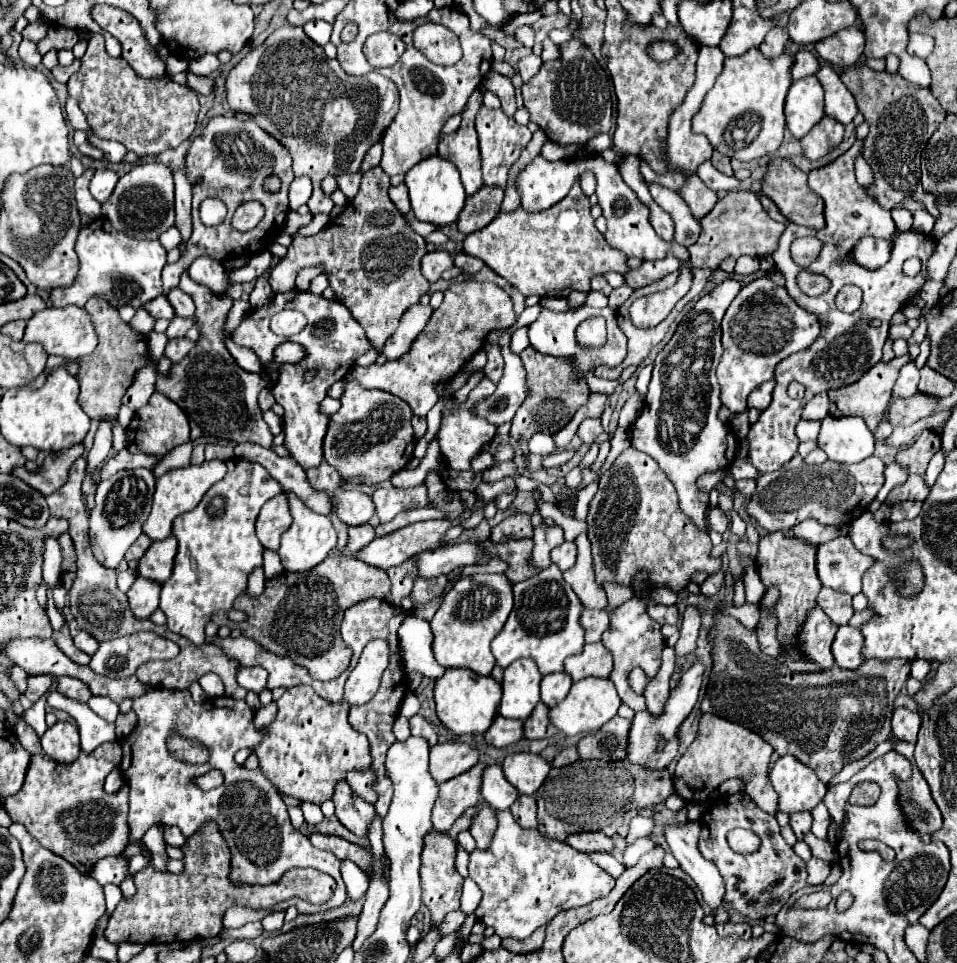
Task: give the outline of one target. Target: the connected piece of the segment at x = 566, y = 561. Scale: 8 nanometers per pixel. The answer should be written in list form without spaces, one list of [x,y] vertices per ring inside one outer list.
[[[564,542],[552,550],[552,562],[558,564],[560,570],[568,570],[576,562],[576,544],[574,542]]]

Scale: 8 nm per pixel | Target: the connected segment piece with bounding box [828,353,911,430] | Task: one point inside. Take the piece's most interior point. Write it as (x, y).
(867, 398)

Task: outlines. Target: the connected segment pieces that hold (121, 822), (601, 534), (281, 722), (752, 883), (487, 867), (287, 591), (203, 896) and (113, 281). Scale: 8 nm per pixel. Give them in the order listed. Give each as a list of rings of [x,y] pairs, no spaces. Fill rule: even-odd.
[[[100,744],[90,754],[80,756],[70,764],[60,764],[34,754],[20,792],[6,798],[4,808],[14,822],[20,822],[28,832],[50,852],[68,860],[82,874],[90,874],[92,866],[112,854],[124,852],[128,846],[128,786],[122,786],[116,794],[104,792],[104,778],[120,766],[120,744]]]
[[[632,446],[626,448],[600,478],[586,524],[592,542],[596,580],[600,582],[614,580],[630,586],[632,574],[648,570],[654,586],[664,584],[680,592],[694,572],[704,570],[712,574],[720,568],[720,558],[712,558],[710,536],[698,530],[680,510],[672,482],[648,454]]]
[[[296,686],[286,690],[276,706],[278,714],[262,728],[264,738],[254,748],[254,754],[260,760],[260,770],[280,792],[320,806],[334,796],[336,784],[346,780],[350,770],[370,768],[368,738],[350,726],[346,702],[328,702],[310,686]]]
[[[736,792],[716,798],[702,814],[700,826],[702,832],[698,838],[698,850],[706,860],[716,864],[716,868],[724,878],[726,884],[724,902],[732,904],[732,908],[742,916],[746,916],[748,920],[762,920],[770,914],[776,916],[780,908],[786,904],[786,900],[796,890],[806,886],[806,876],[808,876],[806,862],[782,838],[776,816],[760,810],[748,794]],[[732,828],[752,830],[760,838],[760,848],[752,854],[734,852],[726,840],[726,834]]]
[[[510,810],[498,812],[496,818],[498,818],[498,828],[496,828],[496,834],[494,834],[494,840],[492,840],[492,848],[488,848],[488,852],[474,850],[470,854],[468,870],[470,870],[470,878],[484,892],[484,898],[482,898],[482,902],[476,908],[474,914],[482,924],[492,926],[500,938],[510,936],[510,938],[516,938],[516,940],[524,940],[536,928],[546,926],[558,912],[590,904],[596,898],[608,896],[610,890],[614,888],[616,880],[606,870],[602,870],[598,864],[594,864],[588,854],[576,852],[566,842],[546,838],[538,830],[522,828],[514,820]]]
[[[332,550],[332,556],[308,572],[282,572],[266,580],[260,596],[242,592],[234,600],[236,610],[246,610],[248,620],[238,624],[242,636],[252,638],[260,646],[290,656],[305,667],[316,680],[332,680],[340,676],[352,658],[352,650],[340,636],[344,610],[364,598],[386,598],[390,594],[390,578],[384,570],[370,566],[354,556]]]
[[[206,824],[204,828],[200,828],[192,838],[186,840],[186,844],[182,846],[184,852],[184,864],[186,870],[182,874],[170,874],[170,872],[156,872],[152,866],[144,868],[142,872],[138,872],[134,876],[136,882],[136,896],[130,900],[122,900],[118,904],[118,908],[114,910],[114,914],[108,920],[108,926],[104,930],[104,938],[108,942],[138,942],[138,944],[172,944],[172,942],[186,942],[186,940],[194,940],[194,938],[210,938],[210,936],[218,936],[222,930],[222,918],[224,912],[232,906],[232,904],[248,904],[252,908],[270,908],[280,900],[286,898],[304,898],[312,904],[322,904],[326,902],[332,892],[334,892],[334,880],[332,876],[324,874],[324,872],[316,872],[312,868],[296,868],[284,874],[284,878],[278,884],[272,886],[246,886],[246,888],[234,888],[228,880],[228,872],[230,872],[230,852],[228,846],[224,844],[222,834],[218,832],[218,828],[214,824]]]
[[[98,218],[80,230],[76,254],[80,260],[76,280],[68,288],[54,288],[50,292],[54,306],[76,304],[84,308],[92,296],[102,296],[116,310],[122,306],[142,308],[146,302],[162,294],[162,268],[166,266],[166,250],[158,244],[158,240],[130,238],[124,232],[116,232],[108,220]]]

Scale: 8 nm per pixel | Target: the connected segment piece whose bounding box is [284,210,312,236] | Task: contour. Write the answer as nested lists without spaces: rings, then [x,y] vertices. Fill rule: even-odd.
[[[290,212],[288,216],[286,216],[286,224],[284,224],[284,230],[292,236],[300,226],[306,226],[308,222],[312,220],[312,214],[306,214],[306,216],[302,216],[302,214],[298,214],[298,212]]]

